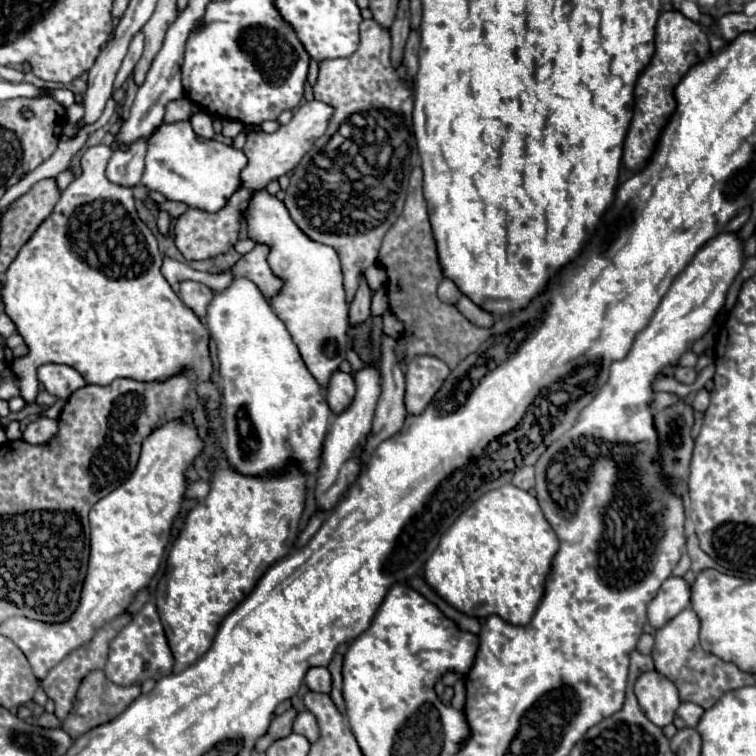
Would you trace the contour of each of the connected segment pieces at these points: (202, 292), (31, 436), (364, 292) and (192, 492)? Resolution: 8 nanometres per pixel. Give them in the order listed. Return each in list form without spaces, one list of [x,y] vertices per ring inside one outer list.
[[[186,280],[186,282],[180,282],[180,298],[190,310],[196,312],[198,318],[204,318],[208,300],[212,298],[212,290],[206,284]]]
[[[42,416],[26,426],[24,440],[28,440],[30,444],[46,444],[48,440],[52,440],[52,436],[56,436],[56,432],[58,432],[58,422]]]
[[[360,274],[360,282],[358,282],[358,290],[354,294],[354,300],[350,304],[350,324],[360,324],[366,318],[370,318],[370,298],[372,298],[372,290],[366,284],[364,274]]]
[[[198,480],[198,482],[192,482],[192,484],[188,484],[188,488],[186,488],[186,492],[184,492],[184,498],[202,500],[202,498],[208,494],[208,488],[210,488],[208,482],[202,482],[202,484],[200,484],[200,480]]]

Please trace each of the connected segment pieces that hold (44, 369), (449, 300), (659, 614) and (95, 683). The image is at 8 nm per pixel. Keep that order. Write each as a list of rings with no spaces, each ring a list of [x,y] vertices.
[[[47,363],[40,366],[37,378],[47,392],[62,400],[68,400],[72,392],[86,386],[80,372],[76,372],[72,366],[64,366],[64,364]]]
[[[444,278],[440,288],[438,288],[438,296],[446,304],[456,304],[456,300],[460,298],[460,290],[458,290],[458,286],[450,278]]]
[[[670,576],[662,586],[656,598],[648,604],[648,622],[652,628],[662,628],[678,612],[690,604],[690,584],[684,578]]]
[[[96,670],[82,680],[74,700],[74,708],[70,716],[62,722],[62,728],[68,732],[68,736],[72,736],[72,740],[76,740],[76,736],[82,736],[84,732],[88,732],[88,728],[94,728],[96,724],[106,724],[108,720],[112,720],[112,716],[124,712],[124,708],[128,708],[128,704],[136,700],[136,696],[140,696],[140,686],[116,686],[110,680],[106,680],[102,670]]]

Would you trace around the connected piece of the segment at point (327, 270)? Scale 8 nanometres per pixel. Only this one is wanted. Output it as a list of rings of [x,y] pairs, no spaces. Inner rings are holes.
[[[266,188],[252,192],[246,210],[242,210],[242,218],[248,226],[248,238],[268,246],[268,264],[274,276],[282,280],[282,288],[270,298],[270,304],[286,324],[306,368],[318,384],[326,388],[332,372],[336,372],[346,358],[348,346],[348,302],[338,254],[332,246],[310,240],[294,224],[284,202],[268,194]]]

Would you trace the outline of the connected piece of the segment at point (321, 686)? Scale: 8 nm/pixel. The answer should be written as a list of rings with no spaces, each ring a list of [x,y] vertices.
[[[312,666],[306,670],[306,676],[304,676],[304,682],[306,686],[312,690],[312,692],[330,692],[332,688],[332,678],[330,678],[330,672],[328,668],[324,666]]]

